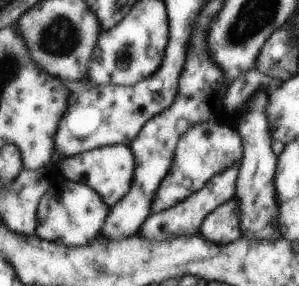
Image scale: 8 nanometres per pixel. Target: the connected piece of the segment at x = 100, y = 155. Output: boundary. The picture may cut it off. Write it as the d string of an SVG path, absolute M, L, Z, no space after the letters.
M116 144L97 147L91 152L84 152L82 155L66 157L61 164L54 166L51 175L54 173L60 174L67 180L90 186L103 198L111 210L131 191L131 188L134 186L135 169L137 167L138 163L135 161L135 156L131 152L130 146Z

